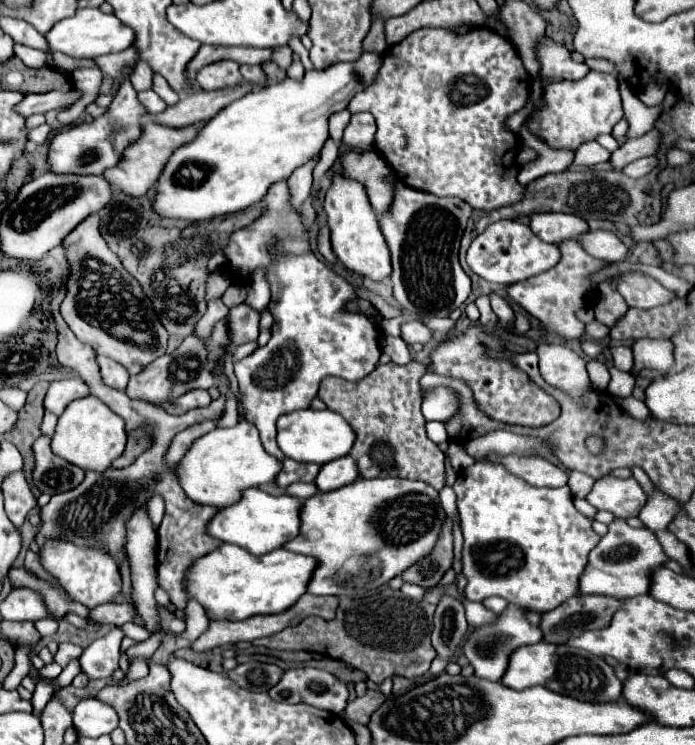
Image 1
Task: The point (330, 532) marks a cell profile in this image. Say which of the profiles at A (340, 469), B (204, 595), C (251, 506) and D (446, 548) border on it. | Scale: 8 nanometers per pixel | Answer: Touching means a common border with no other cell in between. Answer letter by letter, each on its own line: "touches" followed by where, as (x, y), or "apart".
A: touches (338, 487)
B: touches (305, 555)
C: touches (299, 525)
D: touches (430, 549)

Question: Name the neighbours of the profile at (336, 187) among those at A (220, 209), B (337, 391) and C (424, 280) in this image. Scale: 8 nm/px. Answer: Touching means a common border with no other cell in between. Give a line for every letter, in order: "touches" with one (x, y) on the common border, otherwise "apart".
A: apart
B: apart
C: touches (385, 241)

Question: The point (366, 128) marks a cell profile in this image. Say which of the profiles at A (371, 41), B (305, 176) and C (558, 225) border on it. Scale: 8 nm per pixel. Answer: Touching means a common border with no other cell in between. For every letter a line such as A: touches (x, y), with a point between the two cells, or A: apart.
A: apart
B: apart
C: apart

